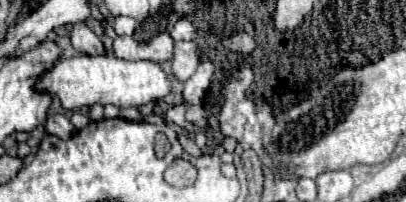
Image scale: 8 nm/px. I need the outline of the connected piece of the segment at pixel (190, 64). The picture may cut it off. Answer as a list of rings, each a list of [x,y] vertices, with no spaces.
[[[180,41],[174,47],[174,59],[172,59],[172,73],[180,79],[186,81],[192,77],[200,63],[202,47],[194,41]]]

